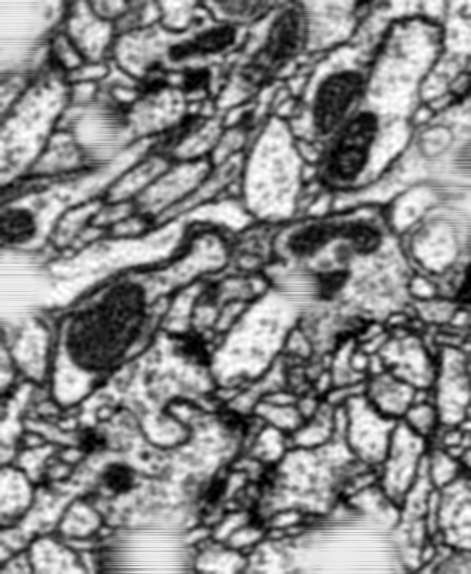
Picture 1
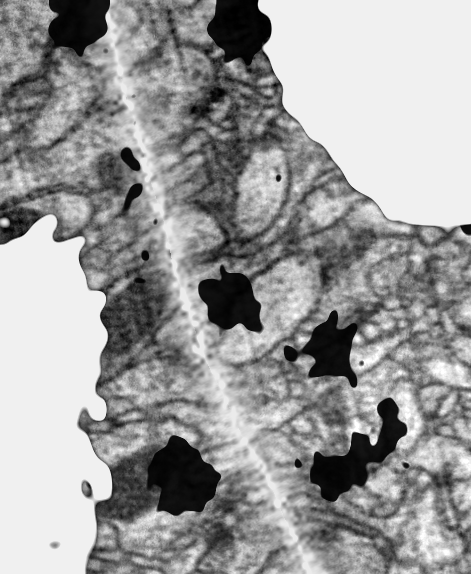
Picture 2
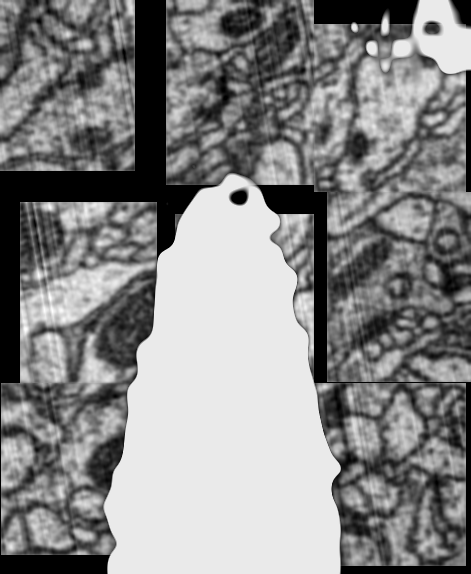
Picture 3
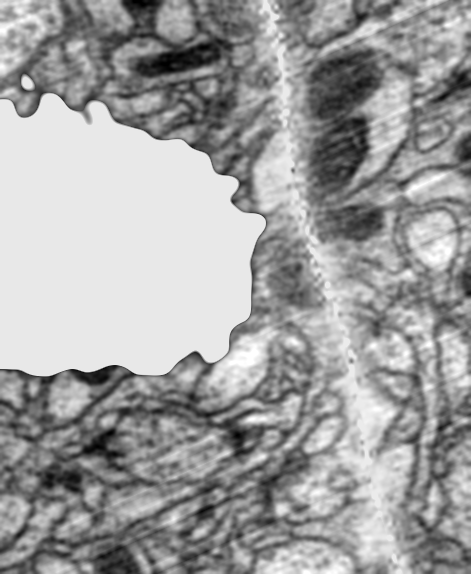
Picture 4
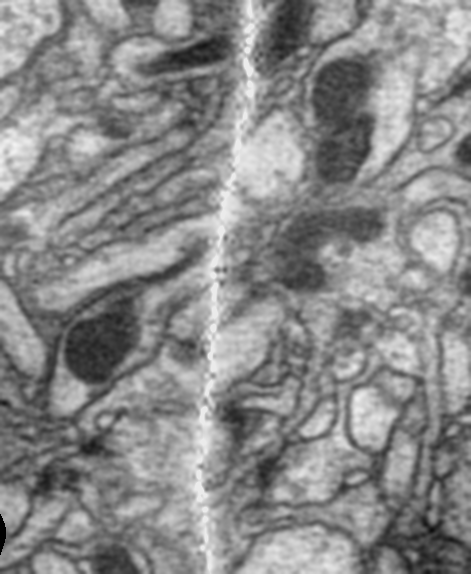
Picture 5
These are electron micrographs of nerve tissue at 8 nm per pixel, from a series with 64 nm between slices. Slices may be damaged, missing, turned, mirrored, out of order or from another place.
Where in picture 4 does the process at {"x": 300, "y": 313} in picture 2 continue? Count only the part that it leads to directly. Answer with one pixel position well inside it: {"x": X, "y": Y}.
{"x": 236, "y": 373}

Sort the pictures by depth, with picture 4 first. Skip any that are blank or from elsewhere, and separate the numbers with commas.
4, 5, 1, 3, 2

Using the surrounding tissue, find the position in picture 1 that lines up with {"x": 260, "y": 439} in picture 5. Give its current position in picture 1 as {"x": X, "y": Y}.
{"x": 260, "y": 447}

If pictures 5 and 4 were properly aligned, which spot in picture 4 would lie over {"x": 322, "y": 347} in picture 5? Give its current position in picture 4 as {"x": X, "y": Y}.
{"x": 327, "y": 363}

